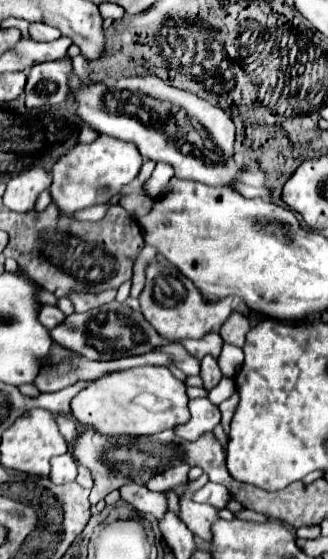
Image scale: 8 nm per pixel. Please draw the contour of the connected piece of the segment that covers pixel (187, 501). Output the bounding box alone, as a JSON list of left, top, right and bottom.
[179,496,219,542]

